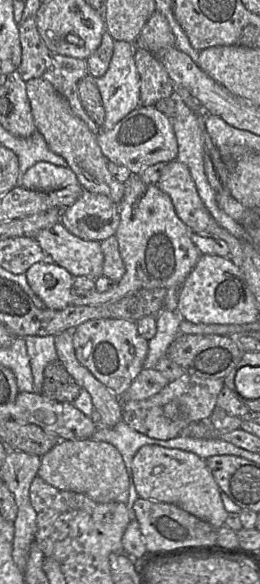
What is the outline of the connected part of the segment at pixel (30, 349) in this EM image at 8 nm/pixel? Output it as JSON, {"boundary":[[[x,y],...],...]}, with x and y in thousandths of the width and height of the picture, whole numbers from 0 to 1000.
{"boundary":[[[204,574],[92,577],[131,649],[131,671],[154,673],[165,658],[165,635],[185,622],[223,615]]]}

